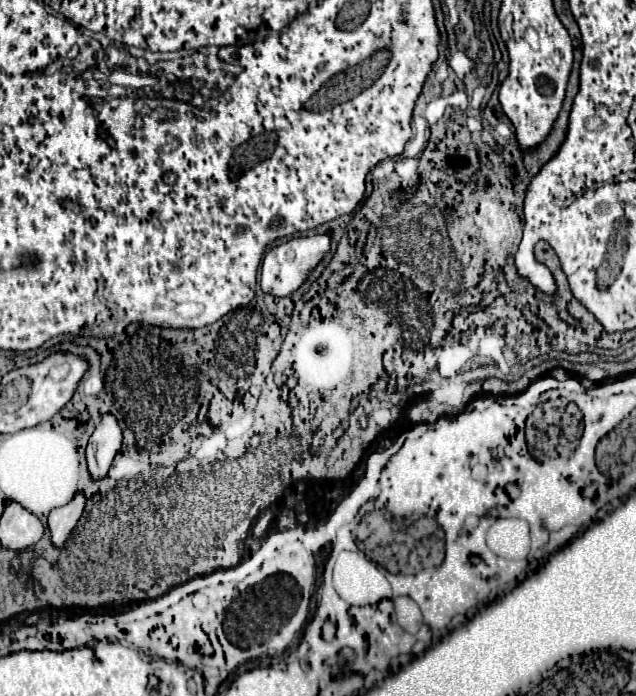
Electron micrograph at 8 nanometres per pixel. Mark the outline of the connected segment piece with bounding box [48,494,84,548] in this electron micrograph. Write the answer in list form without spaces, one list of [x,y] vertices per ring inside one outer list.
[[[76,494],[70,504],[60,506],[60,508],[50,512],[50,516],[48,516],[48,530],[50,530],[50,542],[56,548],[64,546],[66,538],[70,536],[70,532],[78,524],[78,520],[82,516],[82,510],[84,510],[84,496]]]

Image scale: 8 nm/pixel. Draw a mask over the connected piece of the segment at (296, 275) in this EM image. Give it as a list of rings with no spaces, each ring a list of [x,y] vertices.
[[[326,234],[316,236],[300,236],[292,238],[280,246],[274,246],[264,254],[262,272],[260,272],[260,286],[264,292],[276,298],[290,298],[310,276],[310,272],[320,264],[324,254],[330,252],[330,238]]]

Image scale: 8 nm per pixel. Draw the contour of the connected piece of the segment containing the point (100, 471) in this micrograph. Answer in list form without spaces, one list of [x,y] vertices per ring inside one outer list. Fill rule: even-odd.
[[[104,414],[102,422],[96,426],[94,434],[90,436],[88,448],[86,448],[86,462],[88,472],[92,480],[102,480],[108,476],[110,464],[120,450],[122,444],[122,432],[112,414]]]

